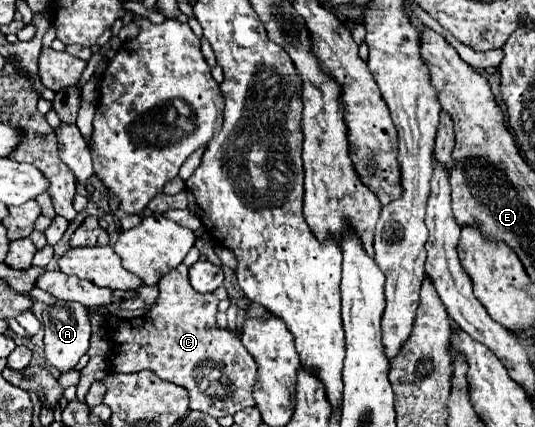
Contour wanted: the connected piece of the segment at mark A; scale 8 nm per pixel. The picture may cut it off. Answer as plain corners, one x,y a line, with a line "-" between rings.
54,302
52,306
44,308
42,312
42,324
44,324
44,352
48,358
48,366
56,368
58,372
68,372
72,370
78,360
86,354
88,344
90,344
90,318
88,318
88,308
76,302

